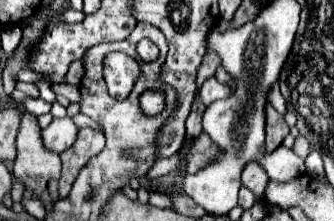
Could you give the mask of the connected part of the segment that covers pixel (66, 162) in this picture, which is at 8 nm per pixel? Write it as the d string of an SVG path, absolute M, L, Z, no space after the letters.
M94 128L78 130L76 142L64 154L60 154L62 158L62 174L58 182L60 198L68 196L80 168L88 162L88 158L98 154L102 148L104 148L104 134L100 130L94 130Z

